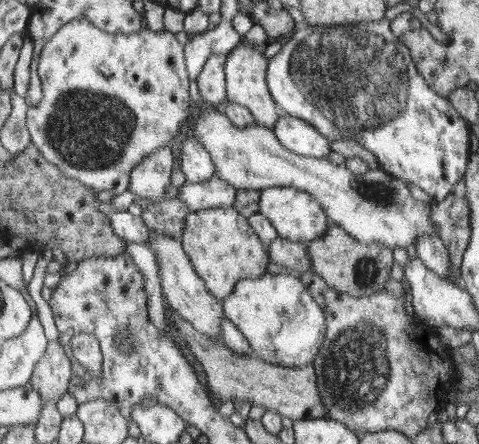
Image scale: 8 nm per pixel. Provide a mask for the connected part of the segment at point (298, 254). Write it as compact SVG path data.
M278 235L270 245L271 260L288 268L291 273L313 272L313 260L308 256L308 243L297 242Z

